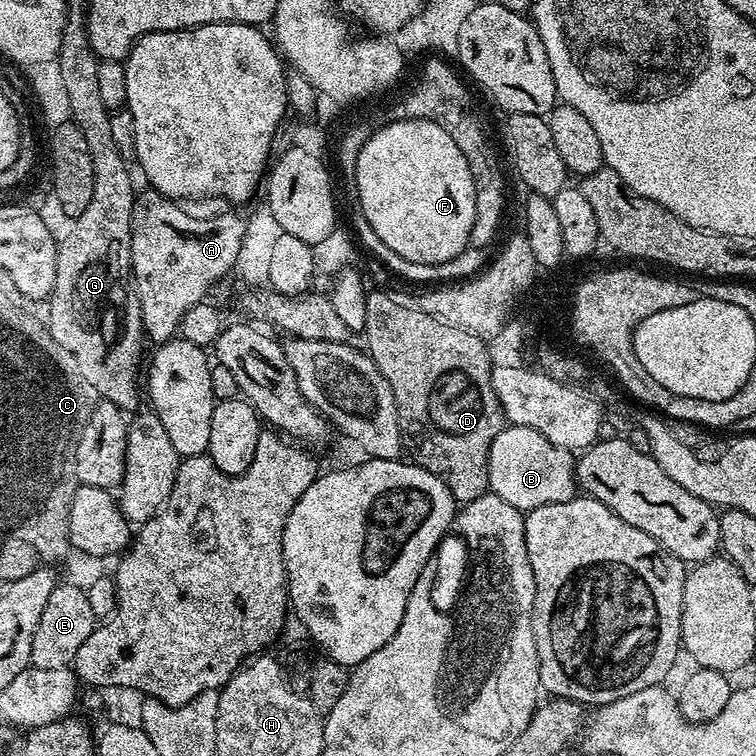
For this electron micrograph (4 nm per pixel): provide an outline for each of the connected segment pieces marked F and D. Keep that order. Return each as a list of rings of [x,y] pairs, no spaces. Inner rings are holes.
[[[402,120],[393,121],[392,123],[381,123],[381,128],[371,133],[367,137],[361,152],[358,154],[354,177],[356,177],[356,196],[360,199],[359,215],[366,218],[371,235],[377,236],[383,247],[394,250],[394,254],[402,254],[410,262],[422,262],[423,264],[441,264],[450,262],[458,254],[462,254],[469,247],[468,239],[470,230],[474,226],[474,182],[470,174],[470,167],[467,166],[466,158],[463,157],[462,151],[458,150],[458,145],[441,126],[435,125],[434,122],[424,120]]]
[[[375,290],[369,291],[366,298],[366,326],[362,336],[368,339],[368,355],[378,370],[382,370],[386,382],[390,382],[398,410],[403,451],[407,455],[409,452],[412,455],[409,457],[420,467],[430,470],[430,474],[442,478],[457,505],[463,506],[474,502],[474,498],[482,498],[489,491],[490,446],[506,426],[504,411],[492,385],[494,361],[488,357],[489,345],[474,334],[439,323],[429,314],[418,313],[406,303],[399,304],[395,295],[387,296]]]

